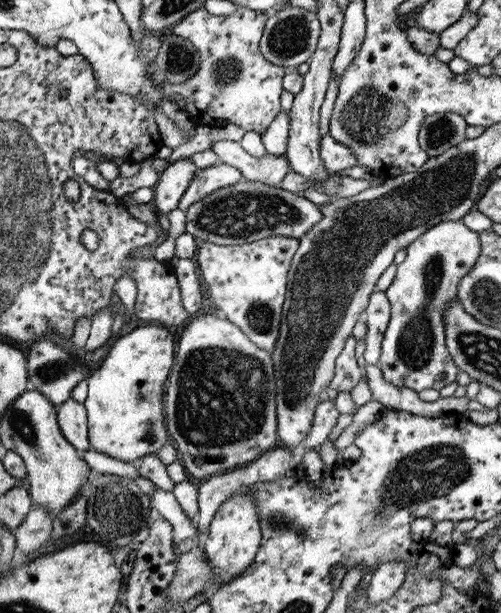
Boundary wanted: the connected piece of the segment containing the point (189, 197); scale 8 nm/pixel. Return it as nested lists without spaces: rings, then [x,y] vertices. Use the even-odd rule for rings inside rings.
[[[218,162],[204,169],[197,169],[186,186],[185,192],[180,196],[177,208],[185,212],[192,203],[201,200],[202,197],[216,191],[216,189],[234,185],[241,176],[238,168],[224,162]]]

